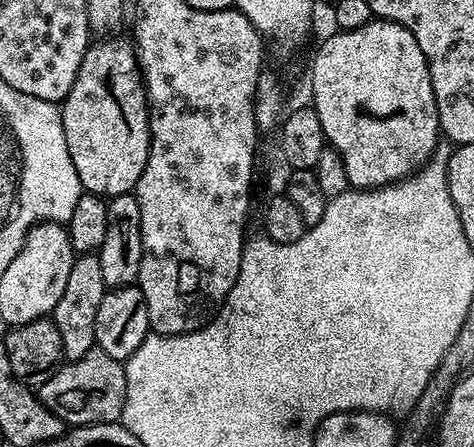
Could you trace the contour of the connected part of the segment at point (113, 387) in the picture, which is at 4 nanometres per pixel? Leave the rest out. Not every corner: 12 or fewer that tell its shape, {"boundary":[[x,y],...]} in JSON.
{"boundary":[[93,349],[39,384],[68,425],[117,422],[124,363]]}

